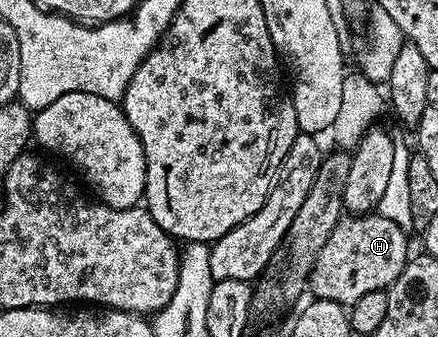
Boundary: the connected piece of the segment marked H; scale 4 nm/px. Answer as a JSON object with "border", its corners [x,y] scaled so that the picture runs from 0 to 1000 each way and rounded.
{"border":[[[788,635],[756,688],[756,700],[728,745],[719,769],[715,807],[705,819],[703,852],[726,890],[753,890],[790,908],[820,896],[829,872],[847,872],[847,861],[886,861],[925,807],[925,789],[938,769],[934,712],[927,680],[902,671],[893,647],[874,647],[858,635]]]}

